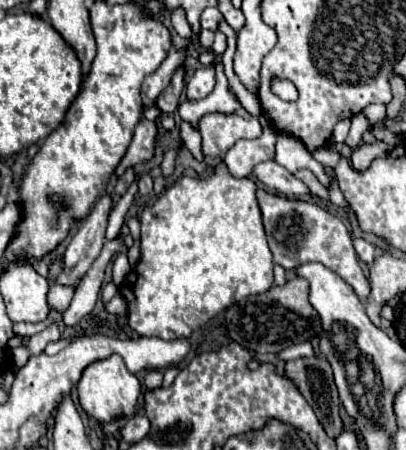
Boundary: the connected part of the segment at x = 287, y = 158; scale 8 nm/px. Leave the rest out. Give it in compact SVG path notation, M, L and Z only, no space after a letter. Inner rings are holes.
M279 134L279 136L277 136L275 158L273 158L273 160L275 160L277 164L281 164L283 168L287 168L289 172L295 172L295 170L299 170L299 168L311 170L325 188L329 188L329 184L331 184L331 180L333 180L333 178L325 172L323 164L319 164L319 162L305 150L305 146L303 146L297 138L293 138L293 136L285 136L285 134Z

